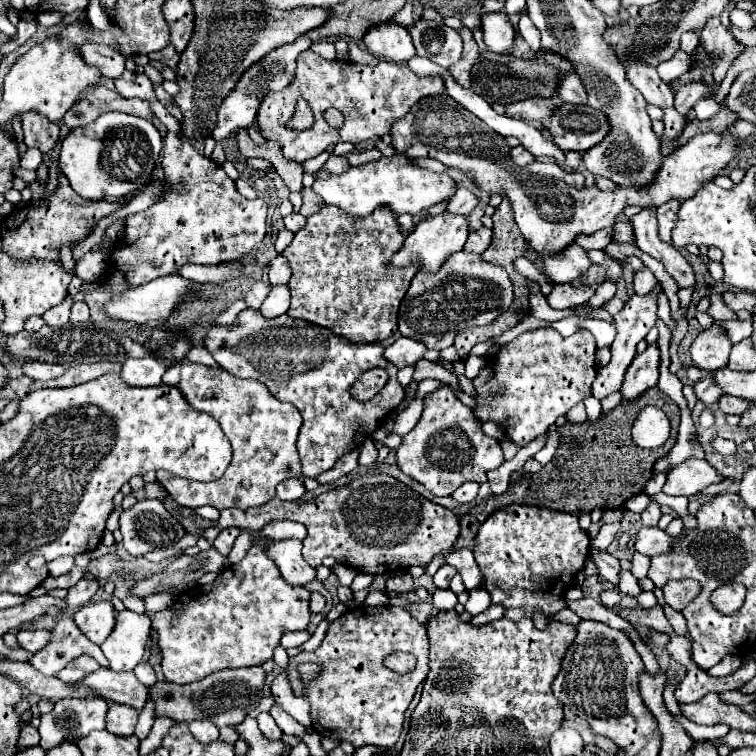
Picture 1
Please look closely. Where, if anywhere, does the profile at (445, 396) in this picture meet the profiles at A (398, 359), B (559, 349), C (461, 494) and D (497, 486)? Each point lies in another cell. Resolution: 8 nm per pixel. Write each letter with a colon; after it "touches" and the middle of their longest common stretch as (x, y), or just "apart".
A: apart
B: touches (477, 416)
C: touches (463, 483)
D: touches (492, 469)

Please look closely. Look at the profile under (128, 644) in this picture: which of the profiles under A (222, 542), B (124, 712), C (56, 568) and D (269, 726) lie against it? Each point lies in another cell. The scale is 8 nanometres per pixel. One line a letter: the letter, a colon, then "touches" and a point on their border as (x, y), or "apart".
A: apart
B: apart
C: apart
D: apart

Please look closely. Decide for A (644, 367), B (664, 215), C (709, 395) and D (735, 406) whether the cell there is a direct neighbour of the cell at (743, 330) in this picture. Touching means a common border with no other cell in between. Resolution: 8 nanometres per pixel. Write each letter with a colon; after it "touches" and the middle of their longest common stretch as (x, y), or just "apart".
A: apart
B: apart
C: apart
D: apart

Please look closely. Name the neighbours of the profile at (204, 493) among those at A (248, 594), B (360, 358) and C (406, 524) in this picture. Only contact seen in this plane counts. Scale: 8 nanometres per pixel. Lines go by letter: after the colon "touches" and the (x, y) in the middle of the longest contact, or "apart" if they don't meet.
A: apart
B: touches (281, 401)
C: touches (260, 505)

